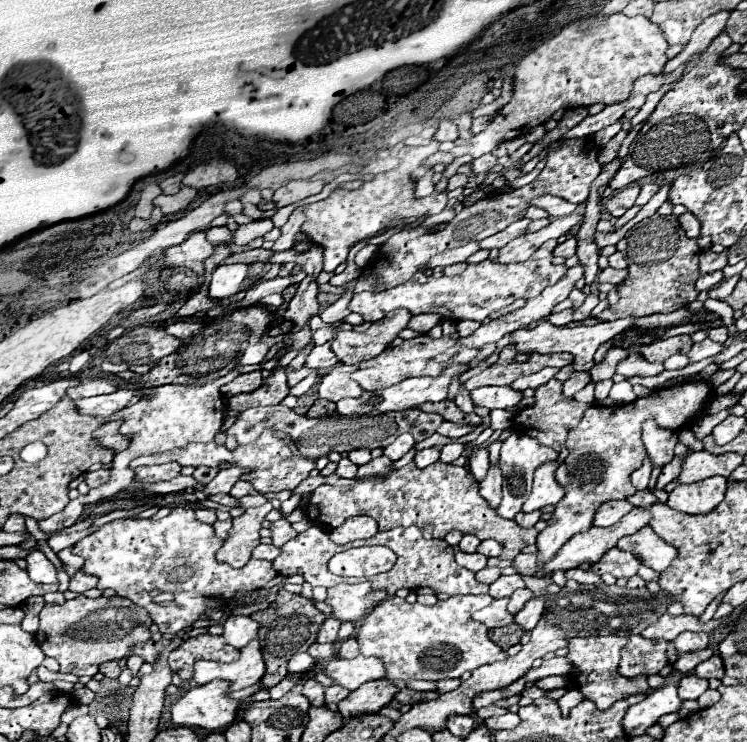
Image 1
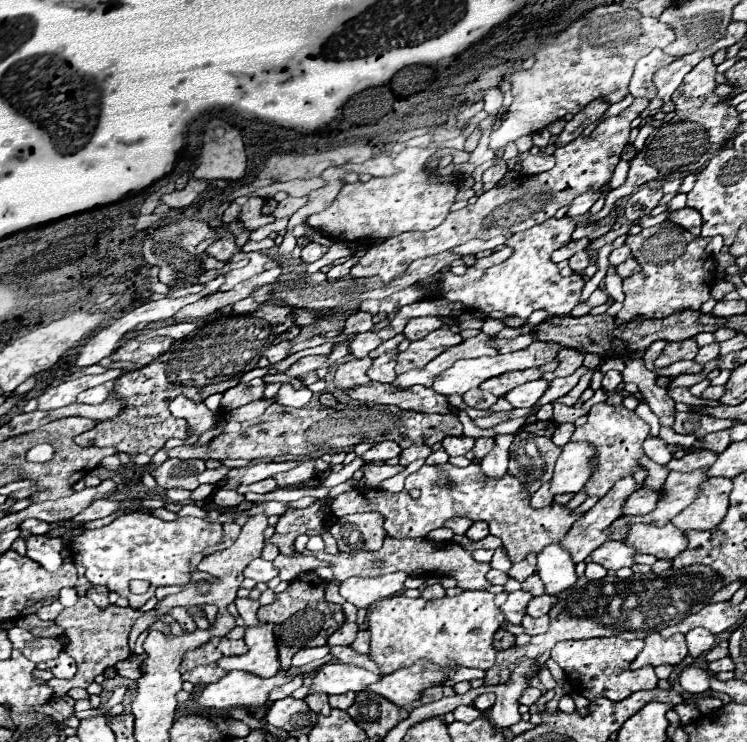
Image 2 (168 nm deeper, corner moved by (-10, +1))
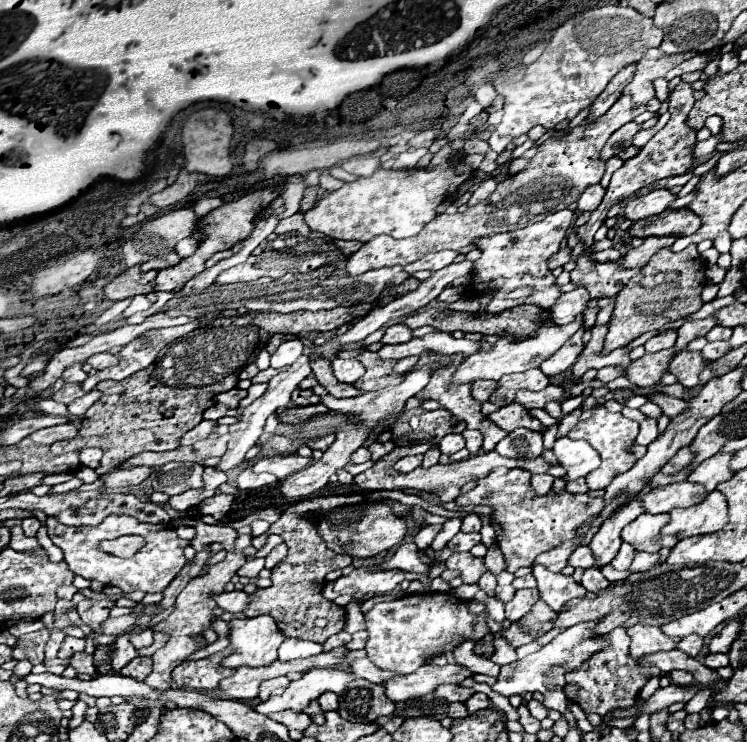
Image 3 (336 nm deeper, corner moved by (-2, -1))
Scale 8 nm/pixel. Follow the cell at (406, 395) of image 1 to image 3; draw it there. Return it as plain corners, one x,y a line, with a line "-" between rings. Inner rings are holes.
583,312
577,314
577,318
569,324
565,324
565,326
541,326
525,340
499,338
493,344
493,350
477,352
477,354
467,356
467,360
453,374
453,380
455,382
475,382
475,380
481,380
481,378
501,380
501,376
511,374
511,372
525,372
525,370
531,370
531,368
539,368
541,362
547,360
549,356
553,356
581,326
583,326

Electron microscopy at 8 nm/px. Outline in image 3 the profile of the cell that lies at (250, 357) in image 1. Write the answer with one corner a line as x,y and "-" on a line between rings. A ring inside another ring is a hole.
295,338
289,342
283,342
277,352
271,356
271,368
285,368
291,366
303,352
303,344

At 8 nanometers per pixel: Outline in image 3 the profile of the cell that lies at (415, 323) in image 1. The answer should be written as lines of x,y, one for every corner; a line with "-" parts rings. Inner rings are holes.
393,324
385,330
381,344
403,344
403,342
409,342
411,338
413,338
411,328
407,328
405,324

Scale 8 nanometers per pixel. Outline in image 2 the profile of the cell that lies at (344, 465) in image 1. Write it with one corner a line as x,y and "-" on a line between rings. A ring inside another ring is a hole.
363,464
363,478
359,480
361,488
377,488
381,480
395,476
403,470
403,466
389,466
389,464

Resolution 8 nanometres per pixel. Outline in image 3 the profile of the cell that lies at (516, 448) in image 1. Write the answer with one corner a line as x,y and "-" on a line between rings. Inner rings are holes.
519,428
509,432
495,450
507,458
537,458
543,452
543,432

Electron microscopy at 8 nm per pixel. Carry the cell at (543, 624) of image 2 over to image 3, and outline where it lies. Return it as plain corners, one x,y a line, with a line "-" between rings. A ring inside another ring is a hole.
511,624
507,630
503,630
503,638
505,638
505,640
509,640
513,648
519,648
519,646
523,646
523,644
531,642
531,638
529,638
527,634
523,634
523,632
519,630
519,626
517,626
517,624

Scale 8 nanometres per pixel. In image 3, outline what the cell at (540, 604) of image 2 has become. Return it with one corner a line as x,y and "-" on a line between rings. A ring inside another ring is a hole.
539,600
529,614
525,614
517,624
521,626
523,632
527,632
531,638
541,636
543,632
547,632
551,628
551,624
555,622
557,612
553,612
543,600
-
541,632
541,634
539,634

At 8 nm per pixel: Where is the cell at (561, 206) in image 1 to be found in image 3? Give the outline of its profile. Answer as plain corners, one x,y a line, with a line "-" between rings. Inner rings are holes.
595,184
595,186
587,188
587,190
581,194
579,202
577,202
577,210
579,210
579,212
585,212
585,210
593,212
593,210
601,204
603,196
605,196
605,188
603,188
601,184

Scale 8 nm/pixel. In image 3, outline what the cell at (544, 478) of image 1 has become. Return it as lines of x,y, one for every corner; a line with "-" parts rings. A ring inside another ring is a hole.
559,438
553,448
559,464
567,470
565,480
577,480
581,476
587,476
591,470
595,470
601,462
599,452
593,450
593,446
587,440
571,440
571,438

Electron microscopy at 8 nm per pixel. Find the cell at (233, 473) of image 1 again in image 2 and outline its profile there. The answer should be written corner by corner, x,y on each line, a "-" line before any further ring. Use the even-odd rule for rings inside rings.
261,460
261,462
255,462
251,464
245,474
237,480
237,486
247,486
247,484
253,484
253,482
259,482
259,480
265,480
269,476
275,476
277,472
285,472
285,470
291,470
295,468
297,464
295,462
269,462
269,460

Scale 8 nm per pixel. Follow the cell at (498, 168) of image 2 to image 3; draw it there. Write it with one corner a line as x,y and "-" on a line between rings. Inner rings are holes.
489,178
489,180
485,180
475,192
473,192
473,196
471,196
471,200
467,202
467,206
473,206
473,204
479,204
479,202
483,202
485,198
489,198
491,196
491,192
495,190
495,180
493,178

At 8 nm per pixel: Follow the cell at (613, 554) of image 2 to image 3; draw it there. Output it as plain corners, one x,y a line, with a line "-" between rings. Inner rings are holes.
579,546
573,554
571,554
571,558
569,558
569,566
573,566
573,568
593,568
595,566
595,558
593,558
593,554
591,554
591,550
587,548
587,546

